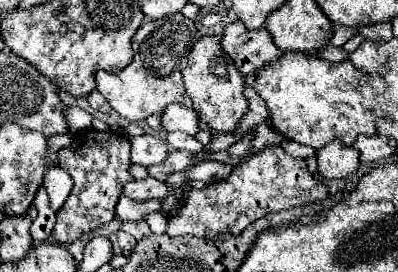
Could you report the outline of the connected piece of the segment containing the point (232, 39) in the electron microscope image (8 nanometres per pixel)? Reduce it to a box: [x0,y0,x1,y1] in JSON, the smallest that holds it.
[220,20,282,76]

